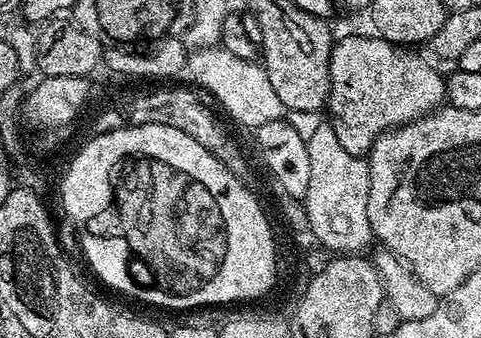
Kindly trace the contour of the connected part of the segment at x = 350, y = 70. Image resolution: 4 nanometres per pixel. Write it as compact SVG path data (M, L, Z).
M368 34L369 36L345 36L334 43L331 50L331 58L329 59L329 99L327 101L327 116L328 123L332 124L335 130L335 138L339 138L339 143L343 145L343 150L347 150L347 154L355 154L356 156L364 157L372 148L374 142L382 136L383 133L391 128L397 128L400 124L406 124L412 120L417 120L421 116L426 116L428 112L435 112L438 108L446 103L445 98L445 82L446 77L440 76L427 61L421 56L416 56L416 51L410 50L408 47L398 47L396 44L389 44L386 40L382 40L376 34Z

